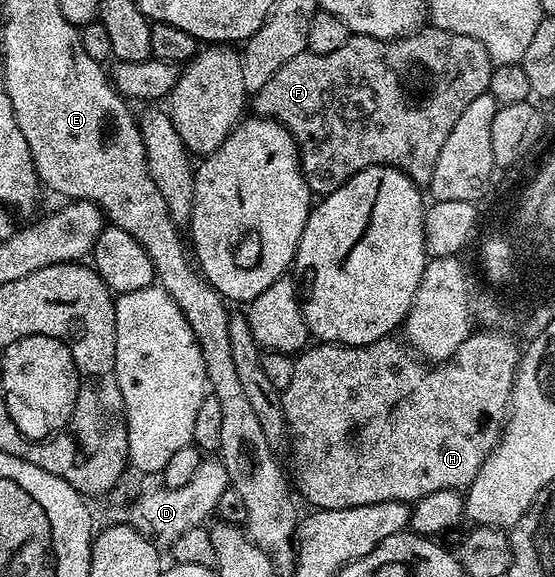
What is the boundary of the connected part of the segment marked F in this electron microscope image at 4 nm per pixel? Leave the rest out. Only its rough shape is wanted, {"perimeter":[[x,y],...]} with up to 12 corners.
{"perimeter":[[423,26],[280,66],[252,108],[311,193],[429,185],[488,50]]}

